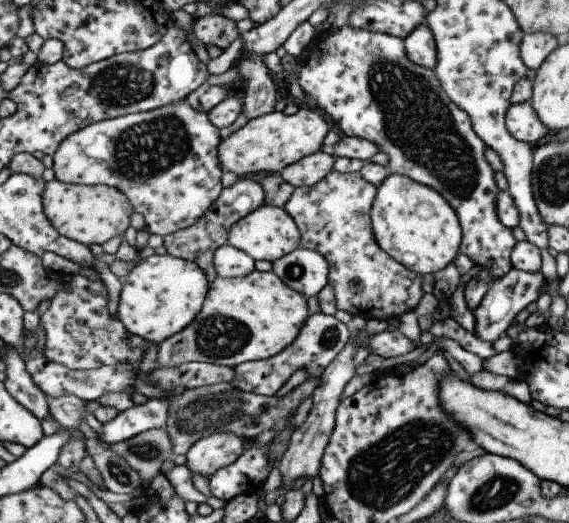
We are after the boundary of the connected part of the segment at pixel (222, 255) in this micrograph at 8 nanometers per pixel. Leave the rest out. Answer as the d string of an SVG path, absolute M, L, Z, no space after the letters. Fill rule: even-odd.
M229 243L215 252L214 262L219 276L228 278L243 277L256 270L254 258Z

